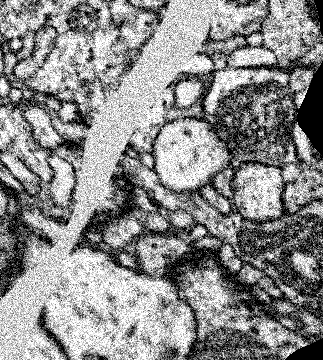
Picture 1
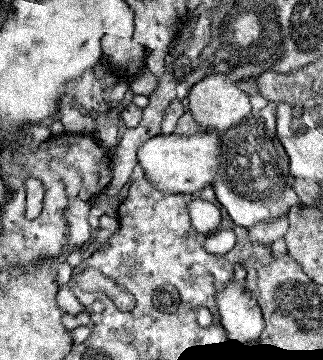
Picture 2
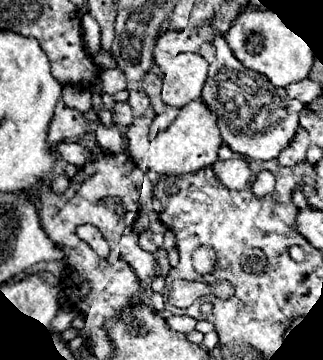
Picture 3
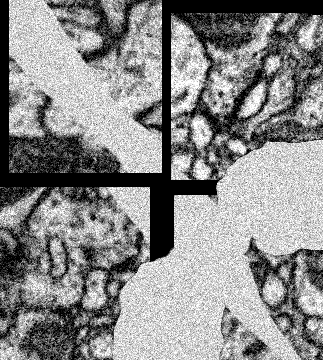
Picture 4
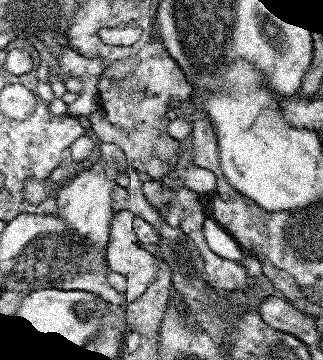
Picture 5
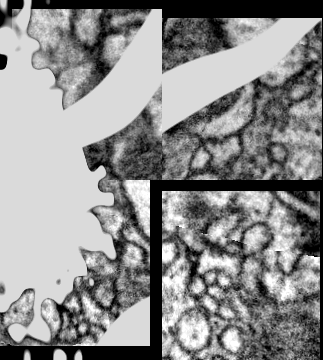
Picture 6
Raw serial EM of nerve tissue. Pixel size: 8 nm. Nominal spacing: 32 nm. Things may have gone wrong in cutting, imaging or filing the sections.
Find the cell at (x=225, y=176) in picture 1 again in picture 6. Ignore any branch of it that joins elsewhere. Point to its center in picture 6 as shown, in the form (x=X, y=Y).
(x=67, y=332)

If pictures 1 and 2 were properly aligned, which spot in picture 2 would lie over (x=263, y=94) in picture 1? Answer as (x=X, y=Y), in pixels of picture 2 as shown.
(x=267, y=184)

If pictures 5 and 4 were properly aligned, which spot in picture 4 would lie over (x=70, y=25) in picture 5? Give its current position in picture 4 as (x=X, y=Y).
(x=56, y=307)

